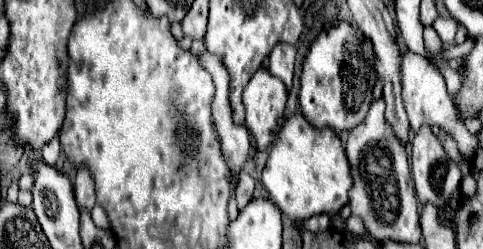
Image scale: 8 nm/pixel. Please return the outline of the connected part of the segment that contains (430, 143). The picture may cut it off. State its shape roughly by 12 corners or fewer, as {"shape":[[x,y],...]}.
{"shape":[[430,126],[412,142],[412,178],[422,204],[446,206],[460,186]]}

